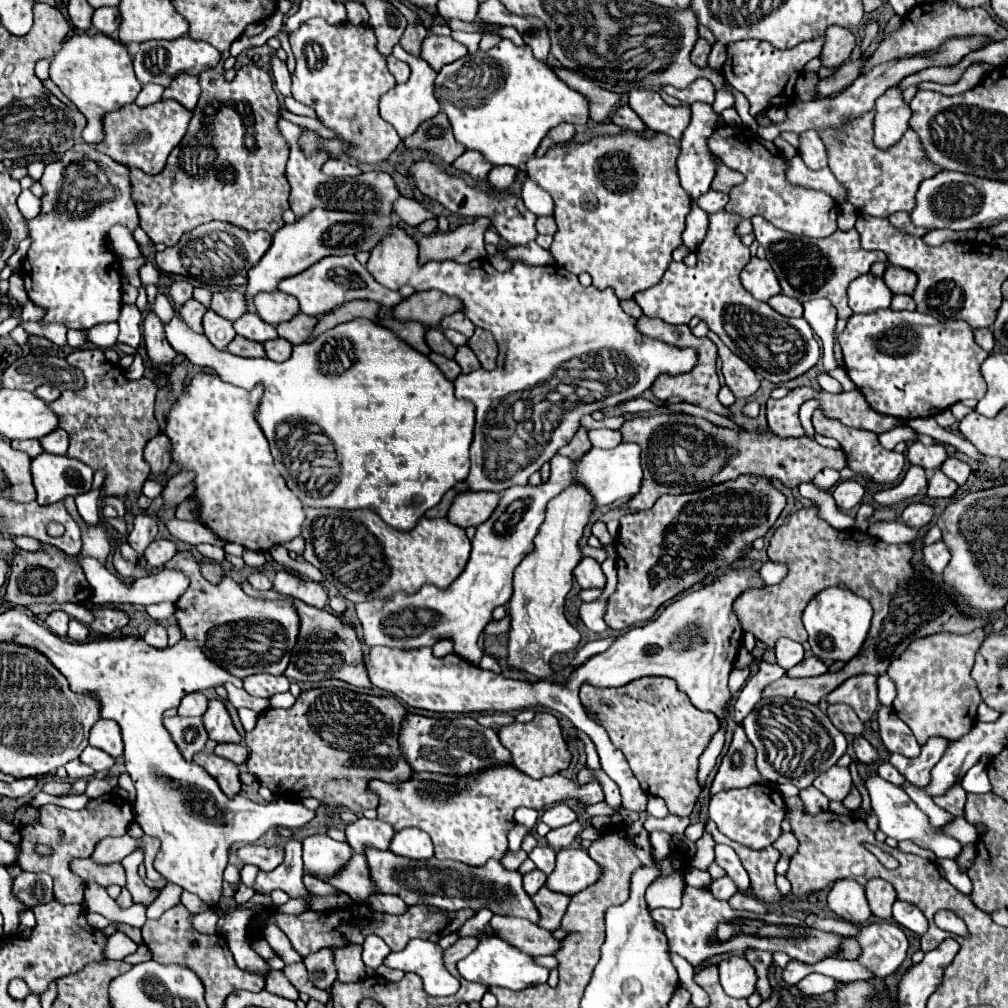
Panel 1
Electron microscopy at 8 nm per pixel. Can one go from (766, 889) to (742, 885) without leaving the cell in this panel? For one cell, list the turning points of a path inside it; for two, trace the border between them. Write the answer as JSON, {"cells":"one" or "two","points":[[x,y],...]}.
{"cells":"two","points":[[716,844],[725,844],[735,850],[745,871],[749,874],[751,888]]}

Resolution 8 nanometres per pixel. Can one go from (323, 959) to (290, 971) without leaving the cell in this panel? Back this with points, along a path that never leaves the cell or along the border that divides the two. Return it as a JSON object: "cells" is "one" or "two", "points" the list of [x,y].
{"cells":"two","points":[[302,962],[305,964],[306,970],[308,971],[308,978],[311,980],[311,983],[313,983],[313,985],[316,985],[319,989],[327,990]]}

